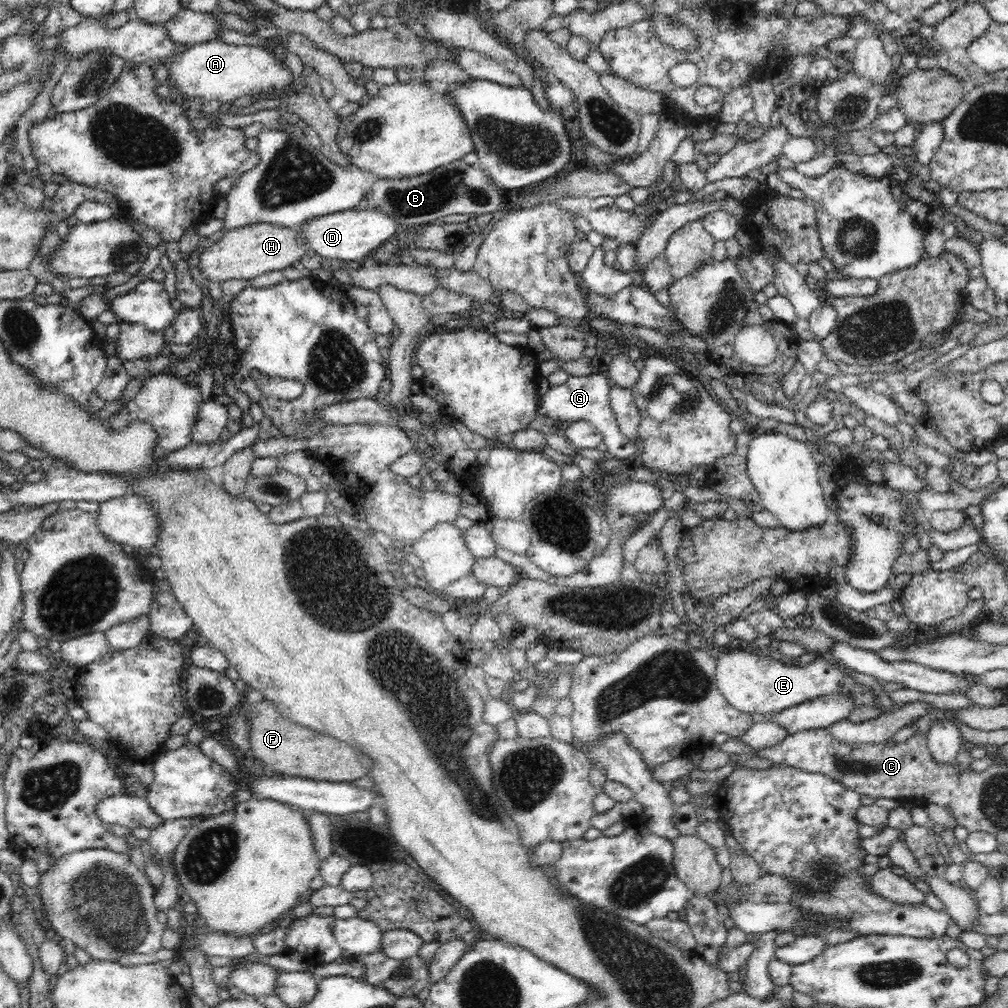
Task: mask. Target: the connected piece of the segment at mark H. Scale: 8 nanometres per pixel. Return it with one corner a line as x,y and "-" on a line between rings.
253,224
224,231
224,236
198,256
198,270
212,282
248,280
260,274
281,271
290,263
300,261
305,255
306,241
298,227
288,228
277,224

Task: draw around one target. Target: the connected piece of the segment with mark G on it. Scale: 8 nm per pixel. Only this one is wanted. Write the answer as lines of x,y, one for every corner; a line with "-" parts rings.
597,371
588,376
569,375
568,380
562,386
554,386
548,390
548,394
541,396
537,405
538,418
552,418
552,420
562,421
588,421
603,436
602,447
606,449
607,460
610,463
619,460
627,460
633,454
637,454
639,442
626,437
614,416
609,400
612,382
605,371

